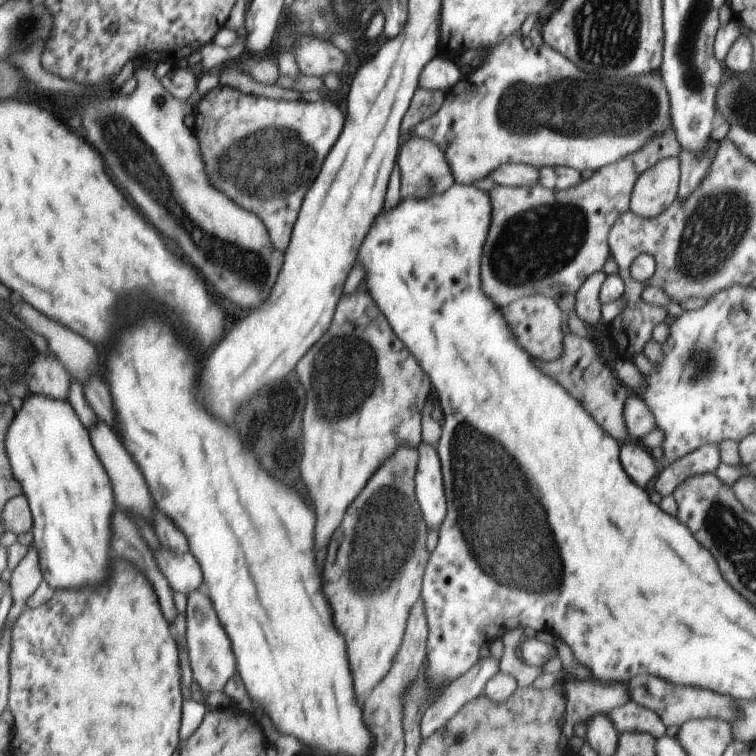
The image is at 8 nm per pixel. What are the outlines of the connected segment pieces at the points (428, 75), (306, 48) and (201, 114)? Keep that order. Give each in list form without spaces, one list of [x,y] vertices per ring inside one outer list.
[[[433,58],[421,74],[420,86],[428,90],[441,90],[446,93],[452,86],[456,86],[460,82],[462,76],[465,75],[458,68],[456,61]]]
[[[302,34],[298,41],[297,65],[301,74],[323,79],[329,73],[340,74],[346,62],[346,54],[334,46],[329,39],[313,34]]]
[[[220,85],[206,96],[197,95],[193,99],[197,102],[194,130],[202,140],[206,170],[210,170],[213,183],[219,190],[226,190],[238,206],[259,215],[269,229],[273,246],[284,252],[300,216],[305,194],[321,172],[328,150],[340,136],[340,108],[328,100],[276,100],[242,94],[236,88]]]

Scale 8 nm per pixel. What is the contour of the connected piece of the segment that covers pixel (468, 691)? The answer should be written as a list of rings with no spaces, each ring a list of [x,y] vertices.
[[[489,654],[478,658],[478,662],[466,674],[452,681],[448,690],[442,692],[442,698],[438,696],[436,702],[430,704],[424,712],[425,716],[421,720],[421,742],[444,728],[464,704],[484,695],[486,684],[498,671],[499,661]]]

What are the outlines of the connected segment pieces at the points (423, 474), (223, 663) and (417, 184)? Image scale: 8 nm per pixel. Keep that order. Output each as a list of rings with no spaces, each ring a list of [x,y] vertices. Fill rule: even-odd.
[[[421,442],[418,445],[418,451],[420,460],[415,493],[422,507],[422,518],[426,519],[426,526],[429,526],[432,532],[438,528],[441,529],[447,513],[441,462],[438,458],[437,447],[430,446],[430,443]]]
[[[198,590],[194,594],[190,594],[188,597],[188,606],[187,606],[187,650],[189,652],[189,660],[193,670],[193,679],[196,680],[196,683],[200,687],[199,693],[201,692],[211,694],[213,692],[223,691],[225,688],[226,682],[234,676],[236,672],[236,662],[234,662],[234,654],[232,654],[232,647],[230,646],[230,640],[226,636],[226,632],[222,630],[220,622],[218,622],[218,616],[214,612],[214,606],[210,602],[208,596],[200,594]]]
[[[410,135],[406,148],[402,146],[398,168],[400,168],[400,176],[402,176],[402,190],[400,190],[402,198],[410,196],[410,194],[414,198],[428,198],[432,194],[442,194],[456,182],[453,170],[450,170],[449,159],[442,152],[441,146],[426,138],[416,138],[416,136]]]

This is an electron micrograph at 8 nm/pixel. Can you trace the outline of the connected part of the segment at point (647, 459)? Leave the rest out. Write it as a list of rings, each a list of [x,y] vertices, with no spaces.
[[[631,439],[628,444],[622,444],[622,466],[626,466],[630,478],[634,478],[634,482],[638,482],[640,486],[648,486],[648,482],[658,472],[654,458],[648,454],[648,450],[640,444],[634,444]]]

